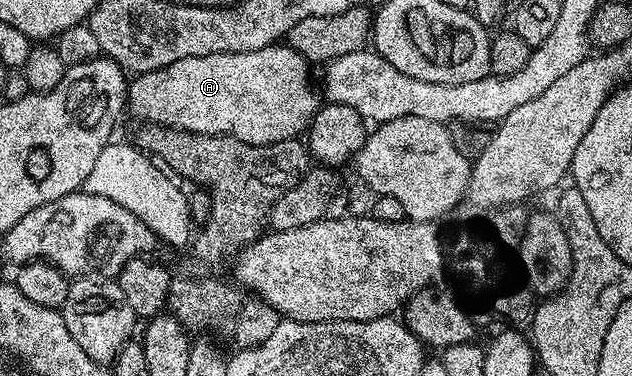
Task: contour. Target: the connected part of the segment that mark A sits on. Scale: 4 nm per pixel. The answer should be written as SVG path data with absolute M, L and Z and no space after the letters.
M275 44L268 48L256 48L256 52L224 52L223 54L213 54L212 56L192 56L188 60L176 60L164 68L156 68L147 74L131 77L129 79L129 82L131 81L130 90L128 82L128 89L125 91L126 105L129 113L132 112L136 117L142 118L138 120L146 124L164 126L172 130L187 130L197 134L227 134L236 140L244 140L244 144L263 146L264 144L272 144L280 140L298 138L309 131L310 124L314 121L314 116L320 109L320 94L319 91L318 94L314 91L314 86L310 83L309 69L311 67L308 65L306 57L285 44Z

